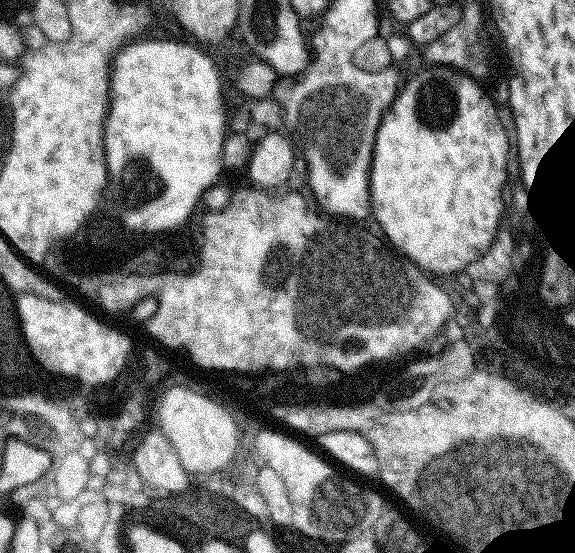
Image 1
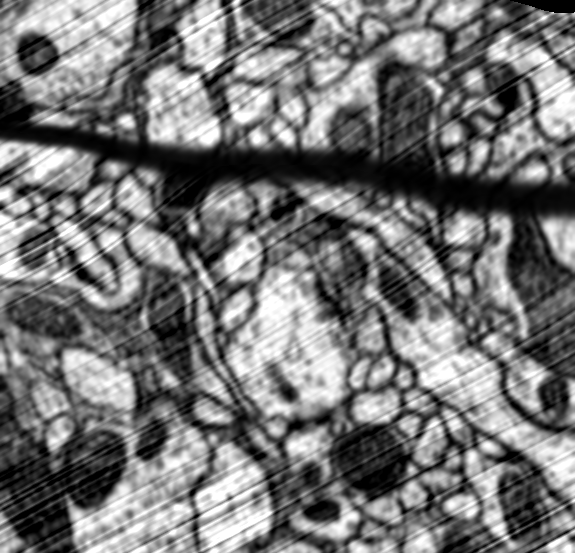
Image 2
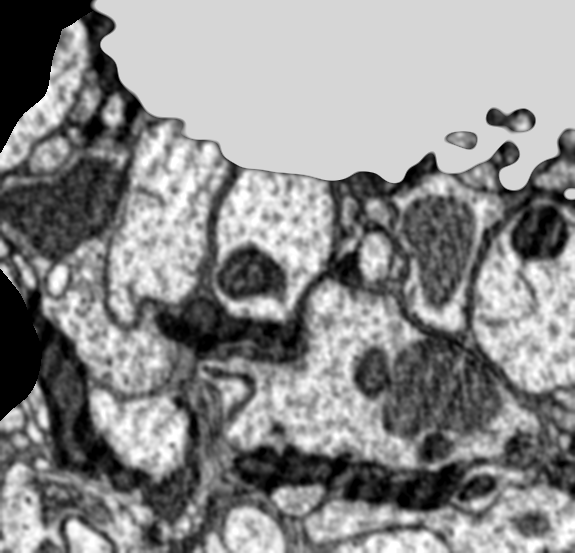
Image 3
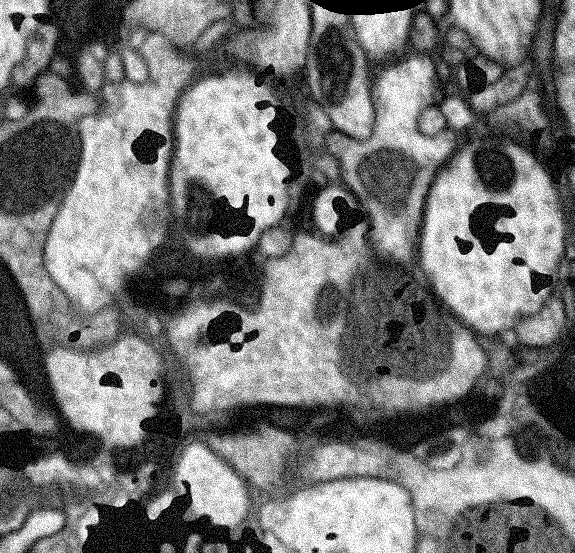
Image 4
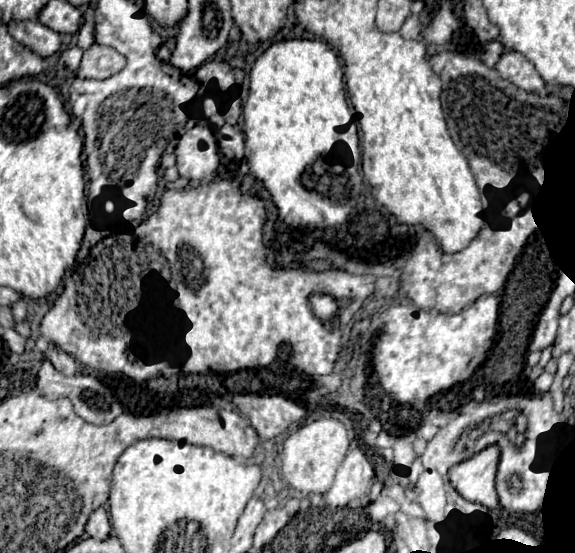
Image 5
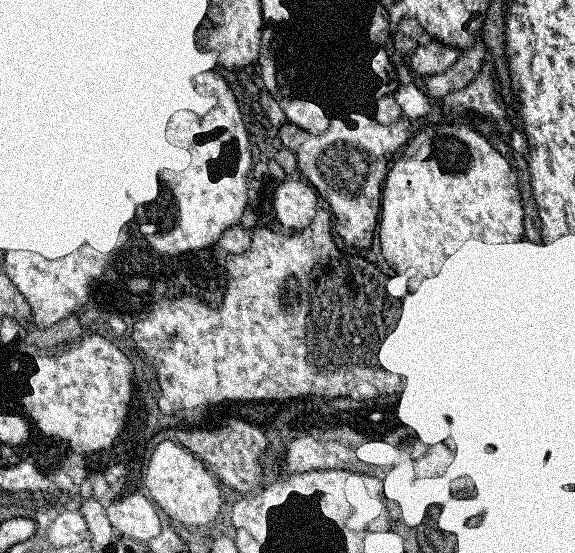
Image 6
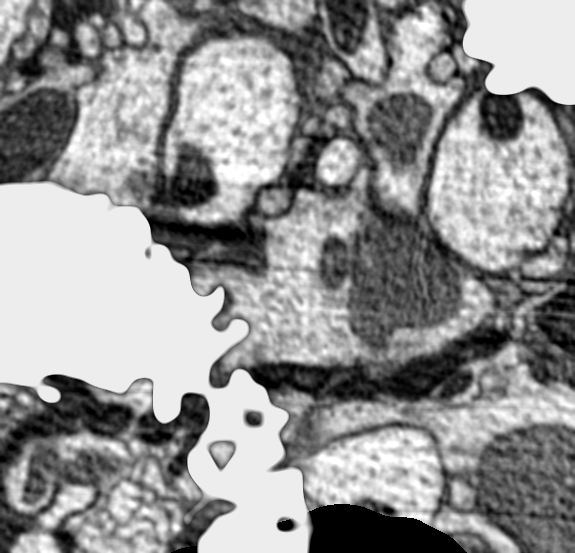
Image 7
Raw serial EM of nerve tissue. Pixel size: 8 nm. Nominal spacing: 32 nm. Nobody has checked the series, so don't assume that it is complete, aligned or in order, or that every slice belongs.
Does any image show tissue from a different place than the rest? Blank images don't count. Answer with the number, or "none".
2

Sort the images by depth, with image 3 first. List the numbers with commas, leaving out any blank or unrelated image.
3, 5, 1, 7, 4, 6

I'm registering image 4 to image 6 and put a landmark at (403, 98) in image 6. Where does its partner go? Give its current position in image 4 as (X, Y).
(449, 109)

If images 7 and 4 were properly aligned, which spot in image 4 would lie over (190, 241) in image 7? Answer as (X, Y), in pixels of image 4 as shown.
(191, 276)

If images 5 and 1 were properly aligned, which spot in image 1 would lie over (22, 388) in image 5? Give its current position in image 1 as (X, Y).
(487, 367)

